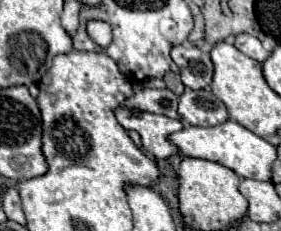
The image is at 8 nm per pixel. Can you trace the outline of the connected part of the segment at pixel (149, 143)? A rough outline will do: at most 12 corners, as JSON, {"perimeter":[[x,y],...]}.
{"perimeter":[[114,109],[124,129],[136,129],[142,147],[170,159],[178,147],[170,135],[184,125],[166,115]]}

